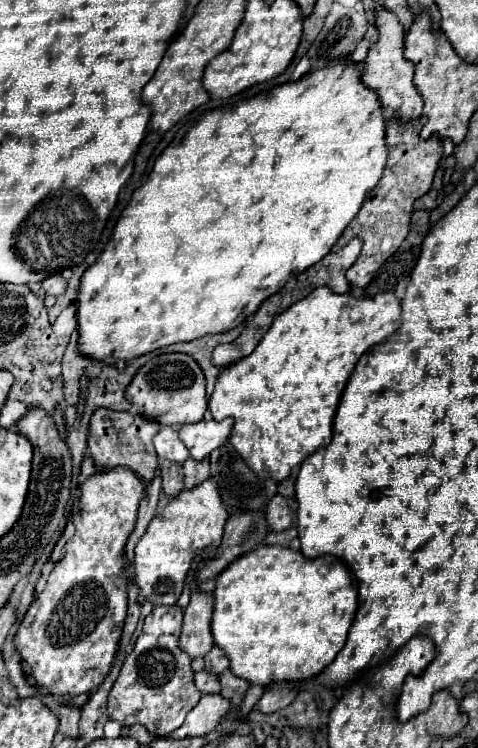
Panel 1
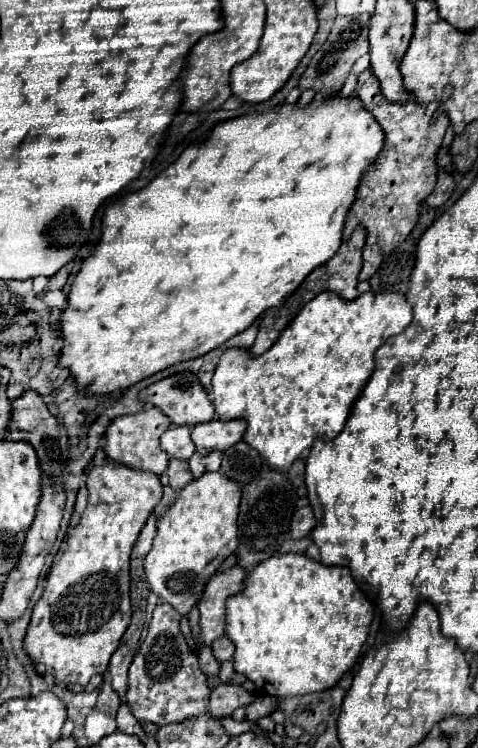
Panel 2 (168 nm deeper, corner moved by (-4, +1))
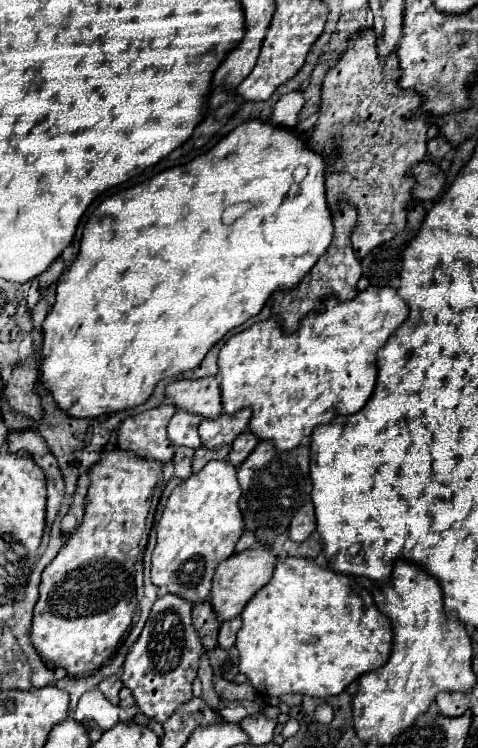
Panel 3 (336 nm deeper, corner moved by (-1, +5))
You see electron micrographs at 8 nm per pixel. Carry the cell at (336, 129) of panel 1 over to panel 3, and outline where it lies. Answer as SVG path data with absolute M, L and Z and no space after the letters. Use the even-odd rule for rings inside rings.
M246 120L240 126L236 126L230 134L218 140L218 144L196 156L184 166L174 166L158 176L154 176L148 182L136 184L128 190L122 190L110 198L106 198L92 214L92 218L84 226L82 242L80 242L80 254L70 266L66 274L62 274L58 288L56 288L56 302L52 306L52 312L44 320L44 346L42 346L42 364L40 364L40 382L52 392L56 404L72 416L78 418L96 418L102 414L112 414L118 410L126 410L132 406L138 406L148 400L154 386L162 378L170 378L176 374L182 374L186 370L196 368L206 352L222 340L230 330L244 324L248 318L256 316L264 302L276 292L276 290L290 290L294 288L308 272L310 268L320 260L320 256L328 250L334 226L332 226L332 214L328 210L326 202L326 184L324 176L328 170L328 158L318 154L310 148L304 134L296 132L294 128L282 128L272 126L270 122L262 120ZM304 164L308 168L306 178L298 184L292 178L292 172ZM232 204L250 204L248 212L244 212L240 218L236 218L232 224L222 222L222 212Z

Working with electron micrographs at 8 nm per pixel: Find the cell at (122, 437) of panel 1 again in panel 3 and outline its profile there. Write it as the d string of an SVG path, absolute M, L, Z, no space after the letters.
M160 404L144 414L128 416L116 430L118 446L146 460L170 462L174 446L166 438L166 426L174 412L176 408L172 404Z

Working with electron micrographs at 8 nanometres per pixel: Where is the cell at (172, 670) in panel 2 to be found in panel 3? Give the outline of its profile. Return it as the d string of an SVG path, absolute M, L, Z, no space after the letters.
M174 594L158 598L140 638L128 650L122 666L122 682L132 690L138 710L160 724L166 722L178 706L192 698L192 680L198 672L202 644L190 622L190 612L192 604Z

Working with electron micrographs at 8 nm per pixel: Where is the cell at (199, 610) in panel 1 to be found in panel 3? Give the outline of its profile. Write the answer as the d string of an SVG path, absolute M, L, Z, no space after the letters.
M252 546L240 554L232 554L230 558L226 558L224 562L220 562L220 566L216 568L216 574L212 578L212 592L210 592L210 604L212 610L216 614L218 622L226 622L232 620L240 614L240 610L244 608L244 602L248 602L248 598L252 594L256 594L256 590L260 590L260 586L264 582L268 582L268 578L272 576L272 566L276 564L276 556L268 550L264 550L264 546Z

